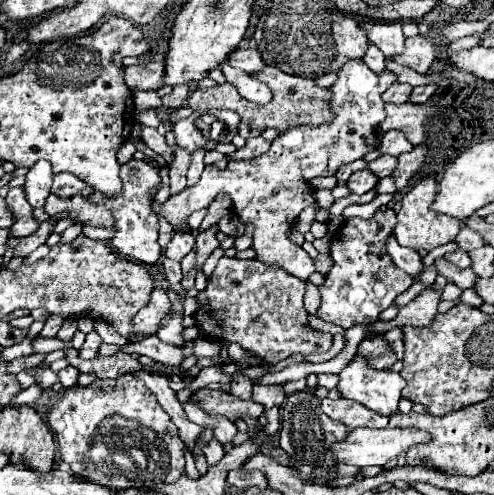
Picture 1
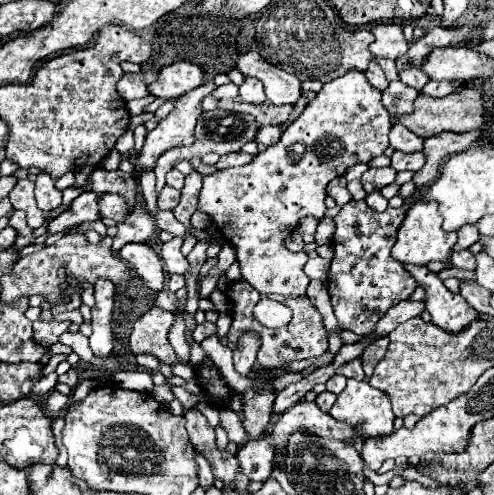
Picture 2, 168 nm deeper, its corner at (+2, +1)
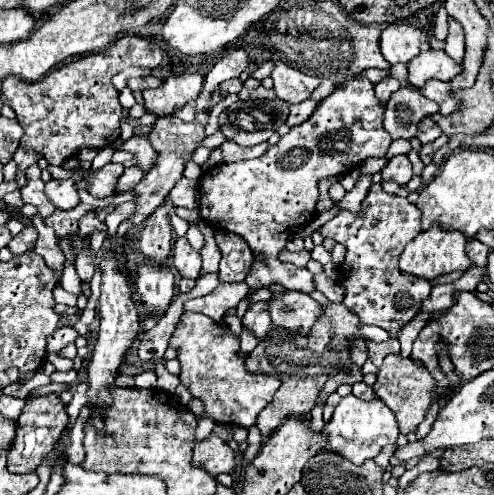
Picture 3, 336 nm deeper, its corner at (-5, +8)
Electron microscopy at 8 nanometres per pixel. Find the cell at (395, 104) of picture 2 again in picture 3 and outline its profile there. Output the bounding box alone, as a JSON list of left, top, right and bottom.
[383,86,439,140]

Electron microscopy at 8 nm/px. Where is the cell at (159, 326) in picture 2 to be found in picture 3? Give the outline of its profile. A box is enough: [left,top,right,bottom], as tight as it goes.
[169,312,281,428]

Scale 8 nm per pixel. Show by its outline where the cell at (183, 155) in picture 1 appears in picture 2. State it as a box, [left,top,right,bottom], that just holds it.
[158,185,180,211]

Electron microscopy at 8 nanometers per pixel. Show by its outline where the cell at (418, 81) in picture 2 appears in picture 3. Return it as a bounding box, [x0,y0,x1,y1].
[421,80,461,116]

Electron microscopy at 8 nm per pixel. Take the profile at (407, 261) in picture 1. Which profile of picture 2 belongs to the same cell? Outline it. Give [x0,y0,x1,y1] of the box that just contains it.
[404,263,478,331]

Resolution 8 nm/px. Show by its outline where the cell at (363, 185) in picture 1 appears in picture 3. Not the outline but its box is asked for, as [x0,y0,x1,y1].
[381,154,413,184]

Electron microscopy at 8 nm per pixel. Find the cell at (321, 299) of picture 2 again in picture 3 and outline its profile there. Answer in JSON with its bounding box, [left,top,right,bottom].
[351,340,367,370]

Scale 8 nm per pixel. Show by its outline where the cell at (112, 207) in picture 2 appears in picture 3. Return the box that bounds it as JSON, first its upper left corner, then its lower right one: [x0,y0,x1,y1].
[131,117,207,226]

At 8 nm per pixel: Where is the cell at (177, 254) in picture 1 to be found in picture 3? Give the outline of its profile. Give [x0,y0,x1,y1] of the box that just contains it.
[173,238,201,278]

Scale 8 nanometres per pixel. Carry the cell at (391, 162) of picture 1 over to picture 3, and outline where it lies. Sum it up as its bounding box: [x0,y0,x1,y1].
[419,136,449,164]

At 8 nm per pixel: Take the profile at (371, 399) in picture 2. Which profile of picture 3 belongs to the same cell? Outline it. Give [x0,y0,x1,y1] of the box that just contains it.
[323,394,399,466]

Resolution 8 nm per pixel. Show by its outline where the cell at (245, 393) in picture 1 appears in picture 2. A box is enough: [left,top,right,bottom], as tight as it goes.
[234,335,260,377]

